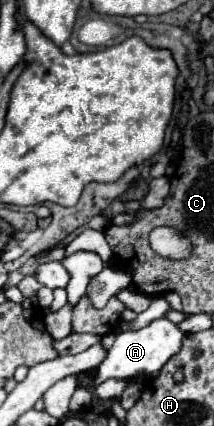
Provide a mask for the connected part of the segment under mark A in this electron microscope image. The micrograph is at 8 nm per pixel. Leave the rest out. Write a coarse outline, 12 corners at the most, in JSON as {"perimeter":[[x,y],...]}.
{"perimeter":[[166,318],[118,334],[90,390],[158,374],[184,334]]}

